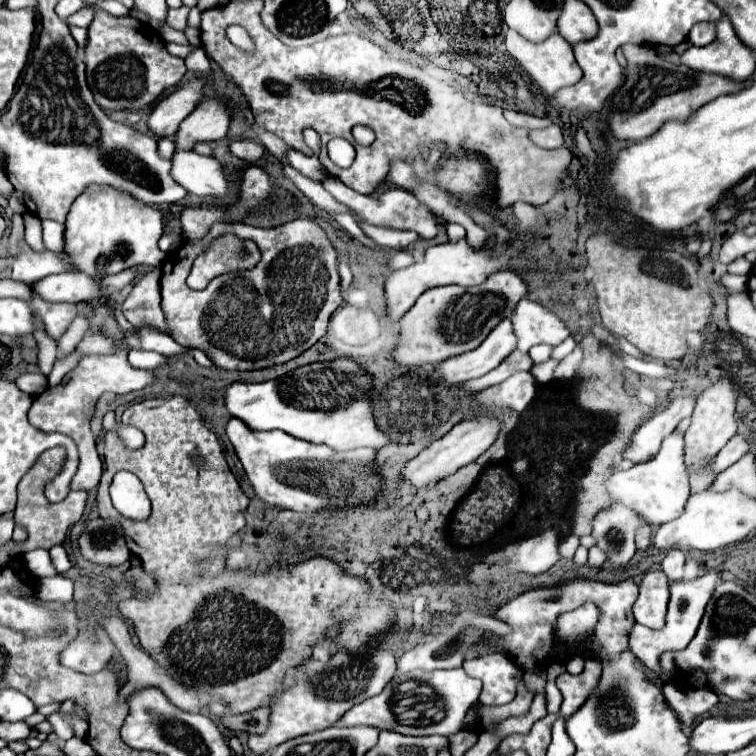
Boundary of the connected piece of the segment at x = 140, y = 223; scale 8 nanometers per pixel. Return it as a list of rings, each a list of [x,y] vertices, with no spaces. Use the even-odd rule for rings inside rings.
[[[88,185],[88,189],[72,203],[66,219],[66,257],[78,271],[84,271],[94,279],[142,263],[160,265],[166,257],[166,253],[158,249],[162,217],[164,213],[158,205],[144,205],[120,189],[110,189],[110,185]]]

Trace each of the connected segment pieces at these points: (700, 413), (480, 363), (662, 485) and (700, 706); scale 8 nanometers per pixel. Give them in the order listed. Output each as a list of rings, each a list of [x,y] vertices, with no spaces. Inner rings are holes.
[[[720,377],[714,381],[700,397],[692,415],[692,425],[686,431],[686,469],[696,469],[706,465],[720,447],[736,435],[738,419],[736,419],[736,387],[728,377]]]
[[[504,319],[492,333],[484,339],[484,343],[472,353],[462,353],[460,357],[450,357],[440,363],[440,379],[448,385],[458,385],[476,377],[486,375],[496,369],[512,351],[516,349],[516,335],[510,319]]]
[[[674,431],[664,439],[660,453],[652,461],[638,463],[628,471],[614,475],[612,485],[608,485],[610,495],[616,499],[616,503],[630,505],[638,515],[648,519],[648,523],[654,527],[680,517],[690,497],[690,483],[688,483],[684,465],[684,450],[684,436]]]
[[[674,683],[664,685],[664,695],[685,726],[690,726],[697,716],[719,702],[717,694],[710,688],[678,689]]]

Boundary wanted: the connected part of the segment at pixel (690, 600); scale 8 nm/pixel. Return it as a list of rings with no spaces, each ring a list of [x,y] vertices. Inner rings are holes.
[[[710,571],[702,577],[696,577],[692,581],[672,581],[670,583],[670,603],[668,603],[668,615],[666,615],[666,625],[662,629],[648,629],[635,623],[629,635],[629,649],[640,661],[650,670],[661,676],[664,682],[671,680],[672,675],[660,668],[659,657],[667,651],[678,651],[684,649],[692,637],[696,635],[696,629],[700,625],[700,619],[704,615],[704,609],[716,589],[718,583],[718,573]]]

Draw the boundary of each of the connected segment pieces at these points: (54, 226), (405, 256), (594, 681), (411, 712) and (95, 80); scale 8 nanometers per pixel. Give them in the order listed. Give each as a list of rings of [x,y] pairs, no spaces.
[[[42,221],[46,249],[64,255],[64,225],[58,221]]]
[[[399,250],[392,255],[392,257],[388,257],[388,261],[386,261],[386,265],[392,269],[392,271],[396,271],[396,269],[402,269],[402,267],[408,267],[415,262],[413,256],[408,250]]]
[[[584,655],[584,657],[588,657],[584,673],[580,673],[580,675],[562,673],[556,679],[558,689],[562,691],[562,697],[564,697],[564,703],[562,703],[562,709],[560,709],[562,717],[570,717],[572,713],[576,713],[576,709],[580,709],[580,705],[588,699],[590,691],[598,685],[600,659],[590,657],[590,655]]]
[[[444,669],[430,673],[410,671],[396,675],[380,695],[354,705],[338,725],[368,725],[402,735],[454,735],[462,729],[468,709],[478,703],[480,691],[482,681],[468,677],[464,669]]]
[[[94,7],[94,11],[96,17],[88,27],[88,39],[84,45],[84,63],[88,65],[88,87],[102,109],[142,109],[156,101],[164,89],[182,81],[186,73],[184,59],[170,55],[164,39],[160,39],[148,23],[130,15],[114,17],[100,7]]]

